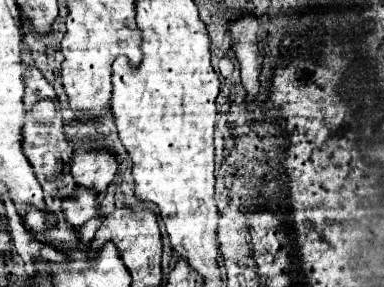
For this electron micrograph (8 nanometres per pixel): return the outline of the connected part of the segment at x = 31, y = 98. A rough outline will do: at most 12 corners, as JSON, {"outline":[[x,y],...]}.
{"outline":[[26,66],[26,108],[56,98],[54,88],[34,66]]}

